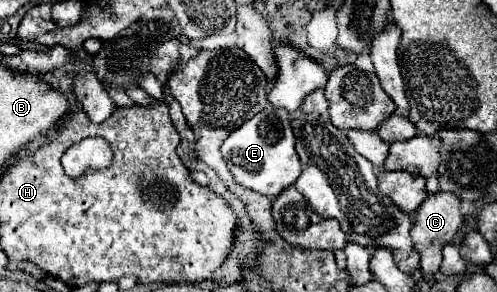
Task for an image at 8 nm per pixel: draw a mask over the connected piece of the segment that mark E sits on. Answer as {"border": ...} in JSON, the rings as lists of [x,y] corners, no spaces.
{"border":[[[272,105],[254,115],[242,127],[234,129],[222,143],[220,151],[238,185],[258,191],[270,199],[276,199],[286,187],[294,185],[294,181],[302,173],[302,163],[294,149],[290,115],[286,109],[276,109]]]}

